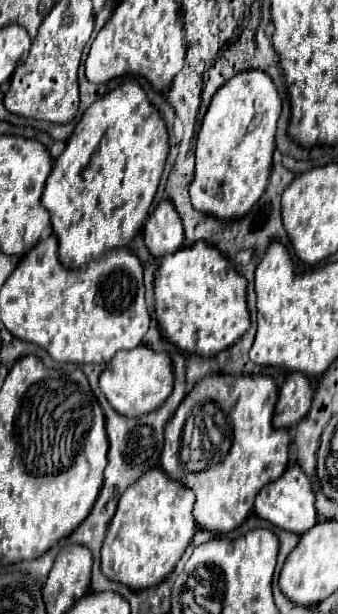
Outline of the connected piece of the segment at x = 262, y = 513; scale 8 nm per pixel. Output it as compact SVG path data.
M290 465L284 475L272 483L266 483L266 487L262 487L262 491L256 495L256 503L254 503L254 511L258 517L270 521L272 525L302 535L308 529L312 529L316 525L316 507L314 507L314 491L312 485L308 481L308 477L304 475L304 471L298 465Z

